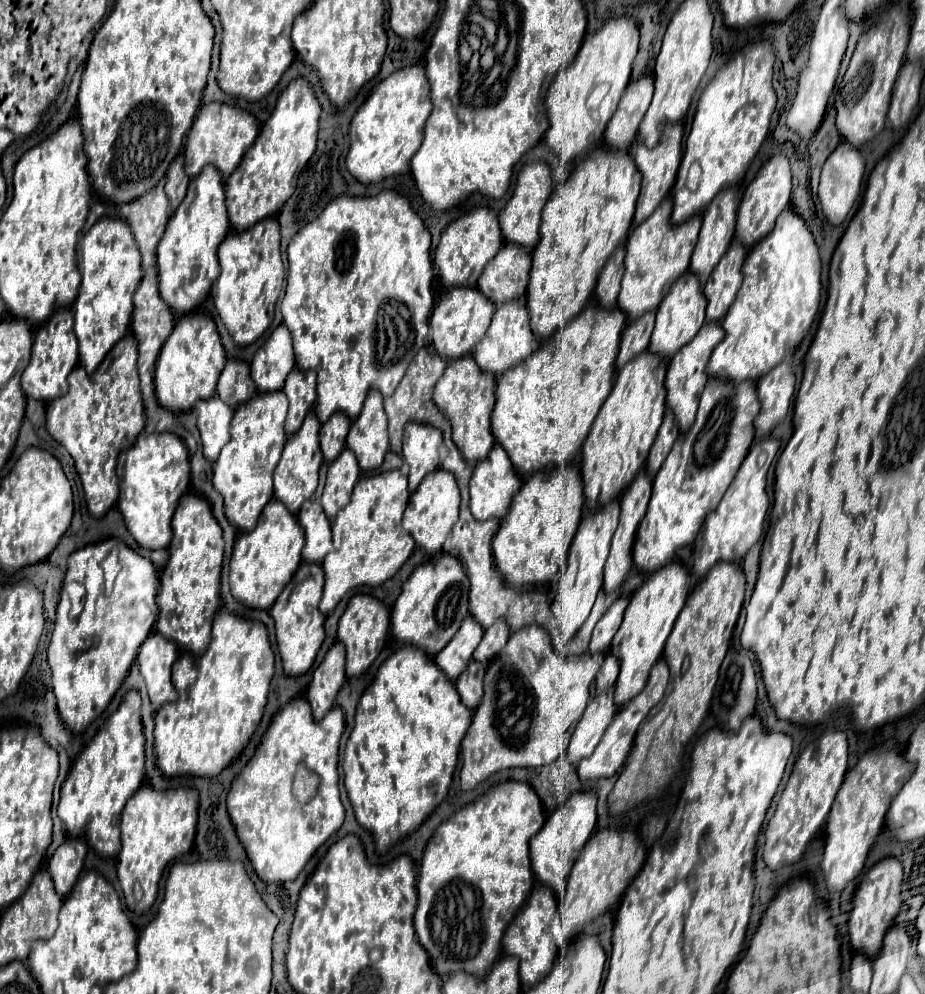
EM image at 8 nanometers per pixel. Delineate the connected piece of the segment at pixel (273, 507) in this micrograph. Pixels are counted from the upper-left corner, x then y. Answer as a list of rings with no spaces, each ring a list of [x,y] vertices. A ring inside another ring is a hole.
[[[271,500],[263,510],[257,528],[251,532],[243,532],[233,546],[233,558],[229,566],[229,584],[233,598],[247,608],[269,610],[299,568],[301,548],[303,530],[299,528],[297,518],[283,504]]]

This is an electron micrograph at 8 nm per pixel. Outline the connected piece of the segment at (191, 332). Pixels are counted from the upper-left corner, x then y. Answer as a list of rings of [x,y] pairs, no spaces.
[[[205,314],[183,316],[167,342],[161,348],[155,370],[155,392],[159,404],[171,412],[187,412],[197,400],[207,400],[215,394],[219,374],[225,366],[225,350],[221,346],[215,322]]]

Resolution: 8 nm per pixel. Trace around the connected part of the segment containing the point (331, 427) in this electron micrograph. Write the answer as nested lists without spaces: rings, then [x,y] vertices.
[[[343,414],[331,416],[331,420],[327,420],[321,426],[319,444],[321,444],[323,456],[327,462],[333,462],[339,456],[339,452],[343,452],[349,426],[351,426],[351,420],[347,420],[347,416],[343,416]]]

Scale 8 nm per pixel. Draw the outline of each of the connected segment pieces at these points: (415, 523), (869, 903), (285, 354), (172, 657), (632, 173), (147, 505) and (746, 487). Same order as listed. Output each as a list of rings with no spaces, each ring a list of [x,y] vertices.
[[[437,468],[421,482],[417,492],[409,496],[409,504],[407,504],[407,510],[403,512],[401,526],[407,534],[413,536],[415,544],[423,552],[427,552],[429,556],[435,556],[443,552],[443,544],[457,520],[457,512],[459,512],[459,488],[455,484],[455,476]]]
[[[885,858],[877,862],[861,880],[855,896],[853,896],[853,910],[849,916],[849,940],[851,946],[863,952],[869,958],[875,958],[883,946],[885,932],[893,926],[895,916],[903,904],[901,900],[901,880],[903,880],[903,866],[897,858]]]
[[[281,324],[269,340],[257,350],[251,362],[251,378],[259,392],[277,392],[283,388],[287,374],[295,368],[293,344],[289,330]]]
[[[157,632],[151,634],[139,648],[137,666],[145,678],[151,706],[159,710],[163,704],[175,700],[175,690],[171,684],[171,666],[179,656],[177,644],[163,640]]]
[[[599,148],[553,192],[543,208],[541,240],[531,252],[527,290],[529,322],[539,340],[551,338],[585,308],[589,296],[593,296],[601,268],[631,228],[639,190],[641,172],[629,152]]]
[[[155,432],[149,436],[139,434],[137,442],[127,452],[119,454],[117,474],[121,480],[119,510],[135,542],[147,550],[169,548],[173,538],[171,518],[179,498],[189,488],[191,476],[189,454],[185,444],[169,432]]]
[[[767,438],[761,442],[755,442],[743,460],[735,480],[727,488],[725,496],[721,498],[717,510],[707,514],[705,526],[703,526],[703,548],[701,548],[701,558],[695,562],[695,572],[699,576],[705,576],[711,566],[719,560],[741,560],[761,538],[763,526],[765,526],[765,516],[769,510],[769,496],[765,492],[765,476],[767,470],[773,462],[773,458],[779,452],[779,440]]]

